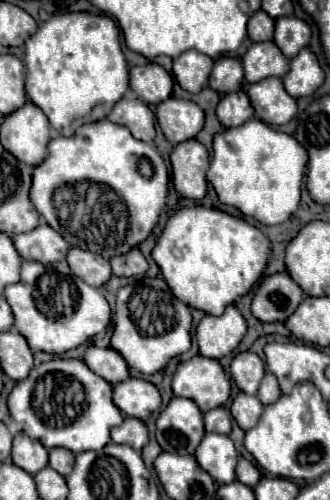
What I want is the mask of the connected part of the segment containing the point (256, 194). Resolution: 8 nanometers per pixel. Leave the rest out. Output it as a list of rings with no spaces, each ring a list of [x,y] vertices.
[[[252,118],[238,128],[228,128],[222,134],[214,136],[214,156],[212,156],[212,162],[208,168],[208,182],[214,186],[222,204],[234,206],[242,214],[252,216],[262,224],[282,224],[298,208],[306,162],[308,162],[308,154],[296,142],[294,136],[278,132],[278,130],[266,126],[262,120]]]

